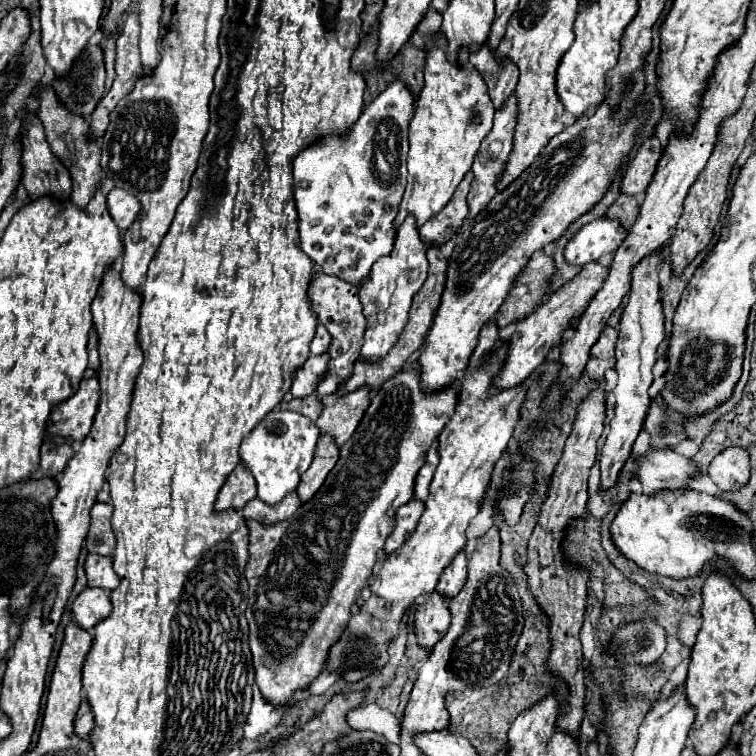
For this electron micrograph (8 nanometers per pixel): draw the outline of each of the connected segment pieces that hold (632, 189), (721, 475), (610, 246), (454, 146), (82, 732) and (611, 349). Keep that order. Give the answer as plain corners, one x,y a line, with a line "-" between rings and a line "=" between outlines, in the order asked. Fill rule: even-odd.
651,136
647,142
643,142
635,158
629,160
629,166
621,182
621,192
641,198
647,190
647,184
651,184
655,176
655,168
659,164
661,154
663,154
663,146
657,136
=
727,448
709,466
709,478
723,490
739,490
749,482
749,452
747,448
=
597,218
585,224
565,246
565,260
571,264
585,266
599,260
601,256
615,252
627,238
627,230
619,220
=
441,34
439,44
427,50
425,64
425,84
417,98
417,110
409,124
409,178
407,190
401,202
401,210
395,218
395,228
403,224
407,216
415,216
417,228
425,224
431,216
447,206
455,188
473,164
481,140
491,132
493,124
493,104
487,96
487,84
479,74
471,76
469,52
459,52
461,68
455,68
445,54
445,38
=
83,700
83,702
81,702
81,708
79,708
79,712
77,712
77,718
75,718
75,734
77,734
81,740
85,740
85,738
89,736
91,728
93,728
93,714
91,714
89,704
=
607,326
601,332
601,338
591,348
591,358
587,362
585,372
593,382
603,382
605,372
609,368
615,368
615,344
617,344
617,330

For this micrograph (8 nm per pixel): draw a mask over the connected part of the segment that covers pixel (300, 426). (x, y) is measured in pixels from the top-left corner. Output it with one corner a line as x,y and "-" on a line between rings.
281,410
269,412
257,424
257,428
243,440
241,460
243,464
247,464
247,468
255,476
257,490
259,490
257,496
265,504
275,506
289,492
297,490
303,472
311,466
317,440
319,440
319,430
313,420
297,412
281,412

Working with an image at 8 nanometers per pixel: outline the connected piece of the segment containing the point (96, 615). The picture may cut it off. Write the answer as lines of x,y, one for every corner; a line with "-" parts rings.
85,588
73,602
73,618
75,622
91,630
99,620
105,620
111,614
111,602
109,592
101,588

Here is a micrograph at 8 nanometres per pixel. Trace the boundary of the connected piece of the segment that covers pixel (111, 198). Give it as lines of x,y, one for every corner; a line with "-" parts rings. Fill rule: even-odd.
113,188
107,194
107,208
109,208
109,214
111,214
113,222
121,230
127,230
133,224
133,220
137,218
137,214
141,210
141,204
133,194
123,192
121,188

